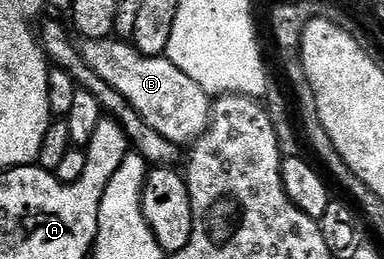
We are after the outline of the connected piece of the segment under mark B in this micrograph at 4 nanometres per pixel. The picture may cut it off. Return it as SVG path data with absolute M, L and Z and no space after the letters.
M106 38L103 40L88 40L82 43L80 53L85 67L94 77L107 84L116 95L133 106L134 112L154 132L163 138L167 138L174 146L188 145L197 139L205 130L209 109L210 97L201 90L197 83L187 78L178 67L168 60L168 57L155 58L142 57L132 45L125 40Z

